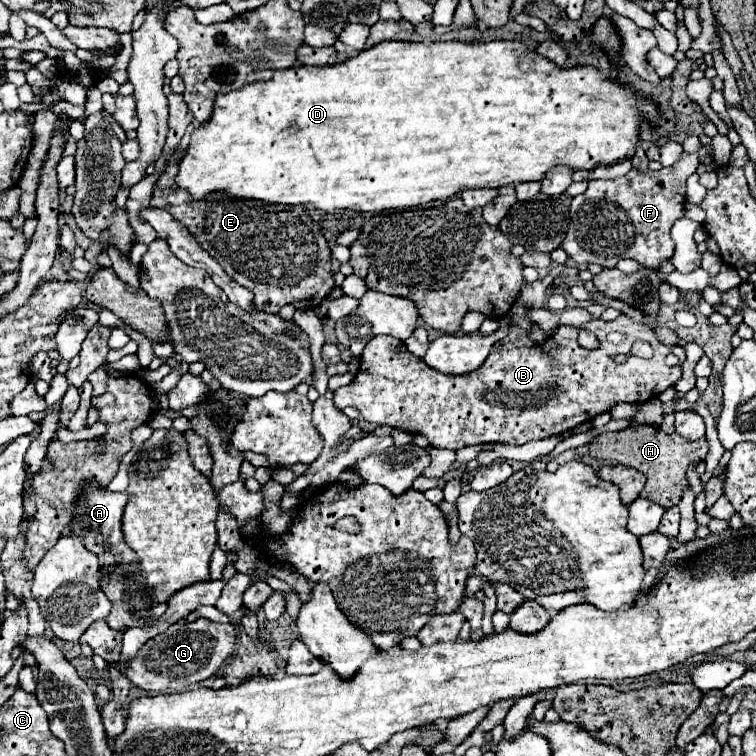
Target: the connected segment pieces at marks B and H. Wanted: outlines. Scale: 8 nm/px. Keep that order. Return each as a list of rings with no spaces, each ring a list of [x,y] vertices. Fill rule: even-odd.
[[[620,315],[614,321],[592,319],[584,325],[584,329],[598,337],[600,341],[598,349],[584,349],[578,343],[578,329],[560,325],[540,345],[492,351],[492,355],[488,355],[488,359],[484,361],[484,367],[480,367],[480,371],[472,371],[472,375],[464,375],[464,379],[452,379],[450,375],[440,375],[438,371],[432,371],[430,367],[426,367],[426,363],[420,357],[414,357],[404,347],[402,341],[380,335],[368,341],[360,359],[358,375],[354,377],[350,385],[336,389],[334,403],[338,409],[344,409],[348,405],[356,407],[362,413],[362,417],[374,425],[390,425],[394,429],[402,429],[412,435],[418,433],[418,435],[424,435],[432,447],[458,451],[466,445],[478,445],[478,443],[524,445],[526,441],[532,441],[532,439],[546,439],[552,435],[562,435],[574,429],[576,425],[592,421],[596,415],[610,411],[610,407],[616,403],[622,403],[622,401],[644,403],[680,381],[682,361],[686,359],[684,347],[660,343],[648,325],[636,323],[628,315]],[[616,331],[624,335],[620,343],[610,341],[610,335]],[[636,339],[644,339],[652,343],[654,347],[652,359],[640,359],[630,353],[630,347]],[[670,353],[678,357],[678,365],[674,367],[666,365],[664,361],[666,355]],[[616,355],[624,355],[626,361],[618,363],[614,359]]]
[[[642,425],[640,429],[624,429],[624,431],[614,431],[614,433],[600,433],[590,443],[592,457],[618,461],[622,465],[628,465],[628,467],[644,473],[646,487],[640,493],[640,497],[650,499],[666,509],[680,503],[684,491],[688,489],[688,479],[686,479],[688,465],[693,461],[704,461],[707,452],[708,442],[705,437],[696,443],[688,443],[686,439],[682,439],[676,433],[672,433],[672,435],[662,433],[660,427],[654,427],[654,425]]]

